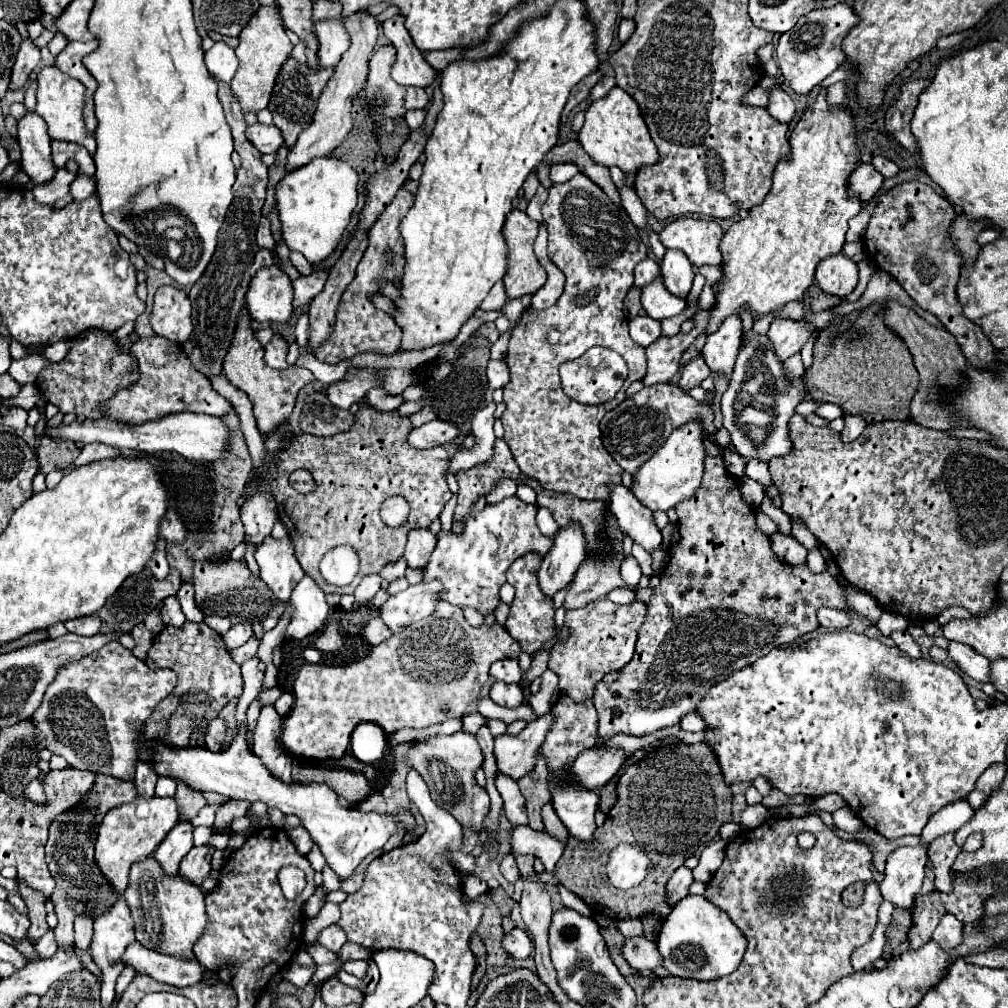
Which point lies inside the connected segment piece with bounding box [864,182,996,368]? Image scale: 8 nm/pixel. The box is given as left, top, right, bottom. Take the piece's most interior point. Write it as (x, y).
(907, 236)

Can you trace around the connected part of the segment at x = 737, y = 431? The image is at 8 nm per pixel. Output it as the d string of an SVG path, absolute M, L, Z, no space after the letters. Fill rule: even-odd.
M750 330L748 334L744 334L744 342L746 344L742 344L738 350L730 386L722 394L724 428L730 432L732 446L744 460L758 458L762 462L768 462L772 458L786 456L786 452L790 452L792 444L790 444L790 434L788 434L788 422L796 414L796 406L804 400L810 400L810 394L808 394L808 388L802 378L788 378L788 374L784 370L784 362L778 360L778 356L774 356L774 348L770 348L768 334L756 334L754 330ZM730 392L734 392L734 394L730 394ZM746 400L752 400L752 406L758 410L774 412L774 420L768 428L768 438L760 446L754 446L752 440L748 438L746 430L738 424L738 414L746 408Z

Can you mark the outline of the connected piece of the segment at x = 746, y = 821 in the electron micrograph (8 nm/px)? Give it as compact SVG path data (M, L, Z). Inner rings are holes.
M752 804L744 810L740 826L742 828L756 828L758 824L762 824L768 818L768 814L770 814L770 810L764 804Z

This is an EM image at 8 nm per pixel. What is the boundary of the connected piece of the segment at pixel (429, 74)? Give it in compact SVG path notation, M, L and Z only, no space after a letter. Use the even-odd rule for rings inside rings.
M402 14L392 16L392 18L382 22L384 36L396 48L396 64L392 68L392 78L402 86L426 88L434 82L436 72L424 60L422 52L412 42L412 36L408 34L404 22L406 22L406 18Z

